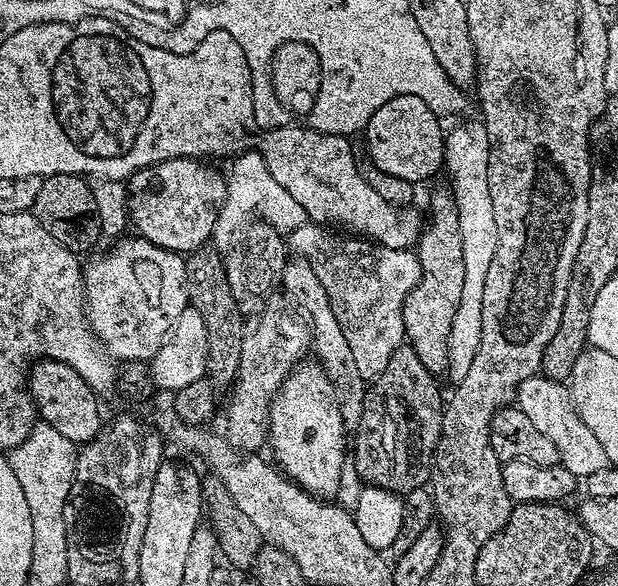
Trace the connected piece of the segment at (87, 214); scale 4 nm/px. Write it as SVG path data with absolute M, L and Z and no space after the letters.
M69 173L41 178L42 186L36 191L33 207L34 218L42 224L44 231L59 241L65 249L83 255L102 237L100 219L96 211L96 199L92 199L90 182L85 176Z

